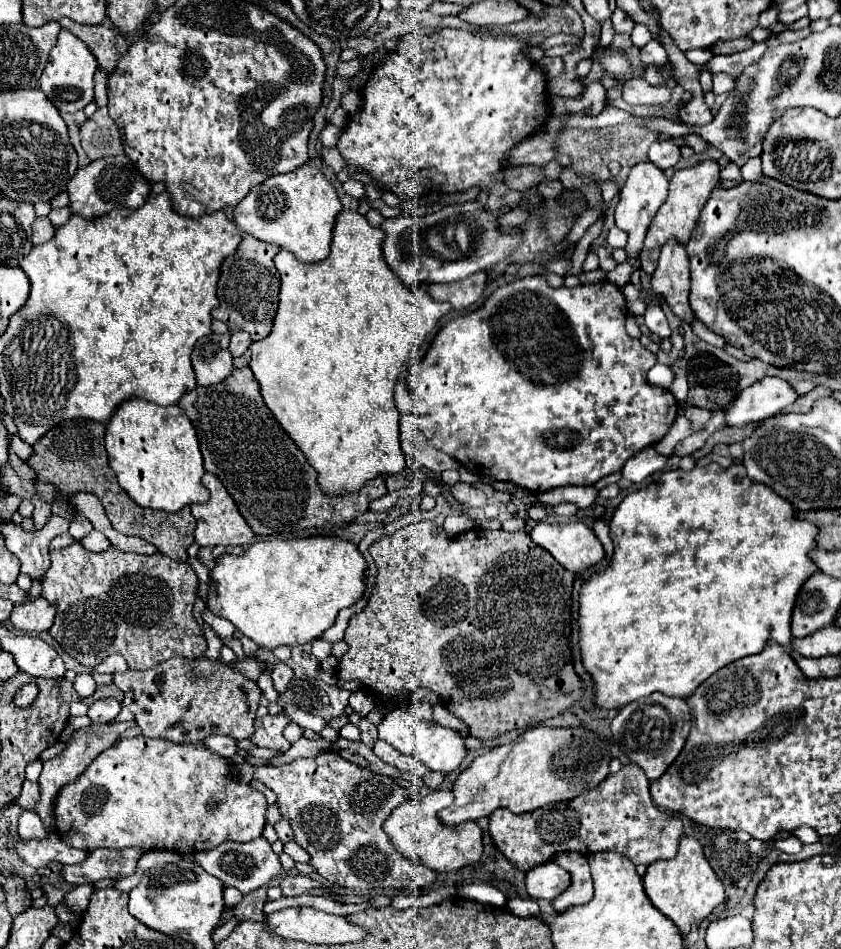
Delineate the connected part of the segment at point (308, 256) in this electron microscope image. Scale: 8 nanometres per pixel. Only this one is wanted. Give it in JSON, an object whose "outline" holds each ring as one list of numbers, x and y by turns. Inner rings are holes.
{"outline":[[301,165,291,173,273,175,255,185,251,193,233,209,235,225,259,241,291,251,303,263,317,263,329,255,335,217,341,211,339,197,329,179,311,165]]}

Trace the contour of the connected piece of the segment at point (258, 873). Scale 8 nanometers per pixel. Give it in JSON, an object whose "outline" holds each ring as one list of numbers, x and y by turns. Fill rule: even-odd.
{"outline":[[257,837,249,843,233,843,227,841,211,851,199,851,193,855,195,861,211,875,221,879,225,885,239,889,241,893,249,893,253,889,259,889,261,885,267,885,273,877,281,875,283,867,279,863,279,857,273,853,269,841,265,837]]}

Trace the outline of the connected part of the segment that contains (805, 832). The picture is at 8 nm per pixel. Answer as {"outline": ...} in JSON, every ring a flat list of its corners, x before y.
{"outline":[[797,827,795,831,791,831,791,835,795,835,801,843,815,843,815,841,819,841,819,835,817,835,817,831,815,829,811,829,811,827]]}

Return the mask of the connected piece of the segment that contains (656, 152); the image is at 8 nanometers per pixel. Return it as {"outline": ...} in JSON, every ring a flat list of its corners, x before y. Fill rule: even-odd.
{"outline":[[661,139,661,141,655,141,651,147,649,147,649,161,655,163,659,169,671,169,679,163,681,159,681,149,677,143,669,141,669,139]]}

